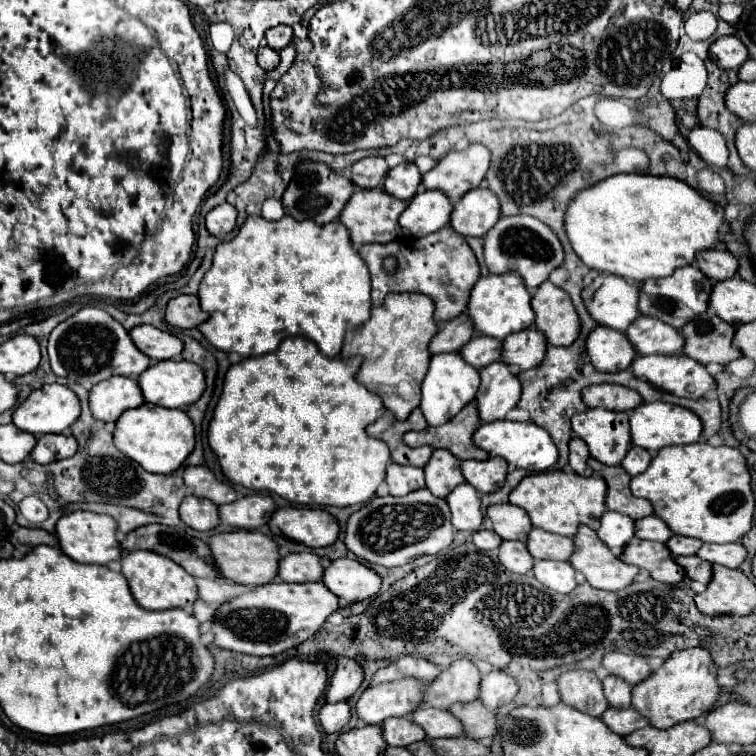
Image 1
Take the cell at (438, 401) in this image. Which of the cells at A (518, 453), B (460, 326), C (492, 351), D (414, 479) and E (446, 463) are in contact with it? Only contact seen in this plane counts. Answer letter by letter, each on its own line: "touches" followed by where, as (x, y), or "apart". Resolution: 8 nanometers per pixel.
A: apart
B: touches (445, 352)
C: touches (466, 362)
D: apart
E: apart

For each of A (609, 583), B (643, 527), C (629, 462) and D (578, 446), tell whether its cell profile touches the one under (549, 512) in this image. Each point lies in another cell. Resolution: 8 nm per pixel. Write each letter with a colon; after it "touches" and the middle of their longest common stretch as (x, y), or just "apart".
A: touches (584, 525)
B: apart
C: apart
D: touches (576, 472)

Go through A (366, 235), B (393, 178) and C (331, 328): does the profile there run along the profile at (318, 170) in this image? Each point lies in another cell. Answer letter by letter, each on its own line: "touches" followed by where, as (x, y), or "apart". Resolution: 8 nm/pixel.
A: touches (345, 203)
B: apart
C: touches (310, 219)

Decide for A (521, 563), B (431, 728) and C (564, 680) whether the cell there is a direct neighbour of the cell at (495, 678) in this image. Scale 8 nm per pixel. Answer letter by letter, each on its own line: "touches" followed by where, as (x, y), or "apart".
A: apart
B: apart
C: apart

